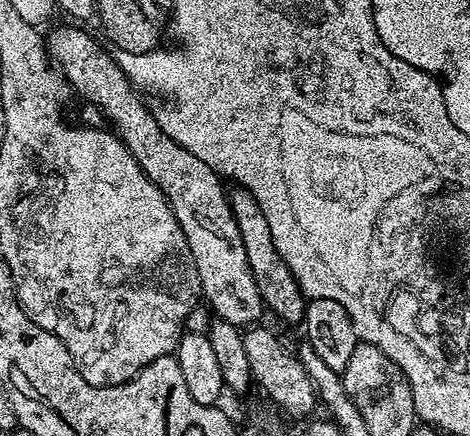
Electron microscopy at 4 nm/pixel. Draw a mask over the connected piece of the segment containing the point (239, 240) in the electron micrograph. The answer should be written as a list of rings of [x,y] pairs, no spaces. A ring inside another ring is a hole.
[[[69,24],[73,26],[57,26],[50,34],[47,34],[47,45],[49,47],[49,57],[53,59],[54,63],[59,67],[62,74],[65,76],[65,81],[69,83],[74,91],[77,90],[82,94],[84,101],[91,106],[97,106],[101,113],[104,114],[104,121],[115,131],[122,144],[131,152],[131,156],[135,156],[135,160],[139,164],[139,168],[143,168],[143,172],[148,178],[154,182],[163,192],[163,196],[167,200],[167,204],[171,204],[171,212],[175,216],[175,220],[179,224],[179,228],[183,228],[183,236],[187,236],[187,248],[191,248],[191,256],[195,260],[195,268],[199,272],[199,284],[201,285],[201,292],[204,301],[210,311],[216,317],[227,320],[227,324],[235,324],[242,328],[248,328],[258,321],[257,318],[263,314],[263,303],[259,296],[259,288],[255,288],[255,276],[251,276],[251,264],[247,264],[247,252],[243,249],[243,238],[239,236],[239,226],[235,224],[235,216],[231,212],[229,204],[229,195],[227,193],[226,183],[223,181],[221,175],[215,173],[210,166],[203,164],[203,160],[199,160],[199,156],[191,156],[191,152],[187,152],[187,148],[179,148],[179,144],[175,144],[175,140],[171,140],[171,136],[167,136],[167,132],[163,132],[163,128],[159,128],[157,123],[157,115],[152,109],[148,110],[145,107],[145,102],[140,98],[142,95],[139,93],[138,87],[134,86],[129,78],[121,71],[121,66],[117,62],[116,57],[112,53],[108,54],[91,35],[77,24]]]

